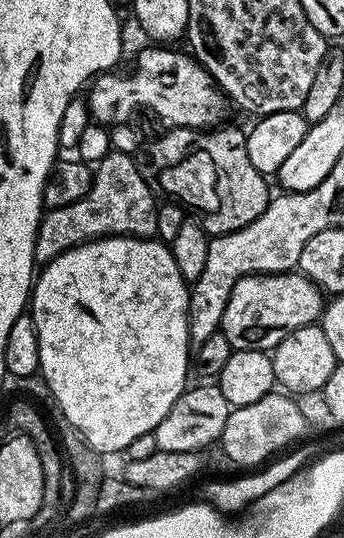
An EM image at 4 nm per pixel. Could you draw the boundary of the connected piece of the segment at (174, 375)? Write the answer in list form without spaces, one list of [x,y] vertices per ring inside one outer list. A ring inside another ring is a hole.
[[[102,236],[99,240],[89,240],[86,244],[80,244],[78,248],[59,254],[59,258],[44,265],[36,273],[31,293],[31,315],[39,338],[40,375],[42,377],[45,375],[45,384],[61,407],[60,415],[65,416],[67,422],[71,422],[71,426],[77,428],[77,431],[85,437],[89,447],[98,454],[124,453],[131,446],[131,442],[135,442],[135,438],[153,432],[159,426],[159,422],[163,422],[171,406],[175,406],[175,402],[187,387],[185,375],[190,375],[191,372],[189,288],[179,274],[179,266],[175,266],[173,249],[168,243],[144,236]]]

